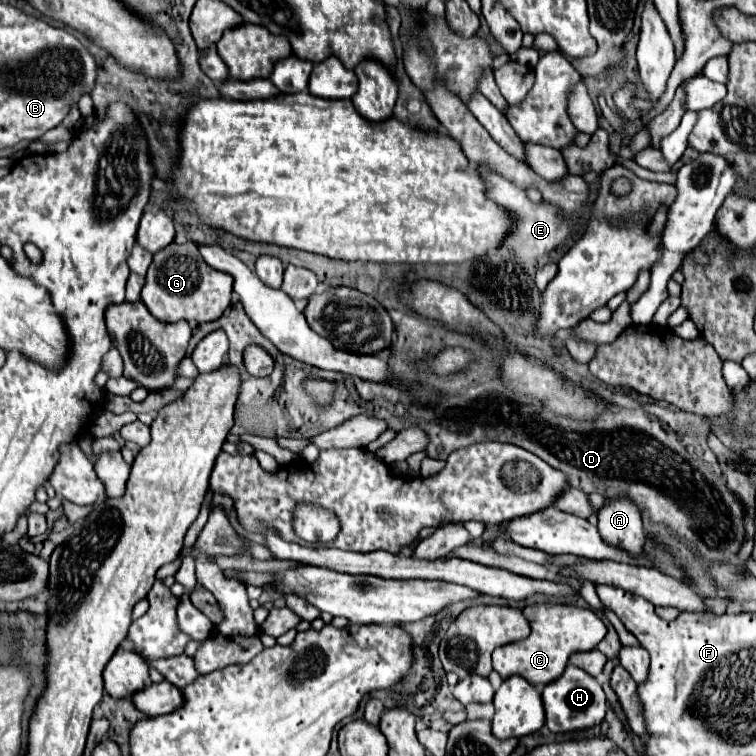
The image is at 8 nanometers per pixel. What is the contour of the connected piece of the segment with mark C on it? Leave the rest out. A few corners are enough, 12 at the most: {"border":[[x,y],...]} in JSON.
{"border":[[538,603],[532,633],[494,649],[502,679],[538,691],[572,653],[592,651],[606,625],[592,609]]}

